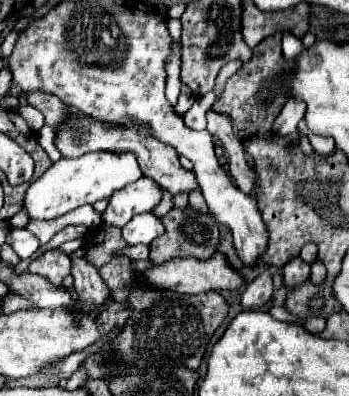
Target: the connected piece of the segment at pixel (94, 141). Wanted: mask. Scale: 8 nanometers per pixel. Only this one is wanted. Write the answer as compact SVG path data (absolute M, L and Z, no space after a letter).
M76 114L72 116L58 132L56 132L56 146L58 150L62 152L62 156L66 158L76 158L84 152L96 152L96 150L112 150L112 152L134 152L136 158L138 158L138 164L144 172L144 176L150 176L154 178L164 190L168 190L172 196L176 194L192 194L196 188L198 188L198 182L196 182L196 176L192 170L186 170L180 166L178 162L178 154L174 152L172 146L152 138L148 134L148 130L144 128L132 128L132 126L116 126L112 128L114 124L108 124L108 122L100 122L100 120L92 120L84 114Z

